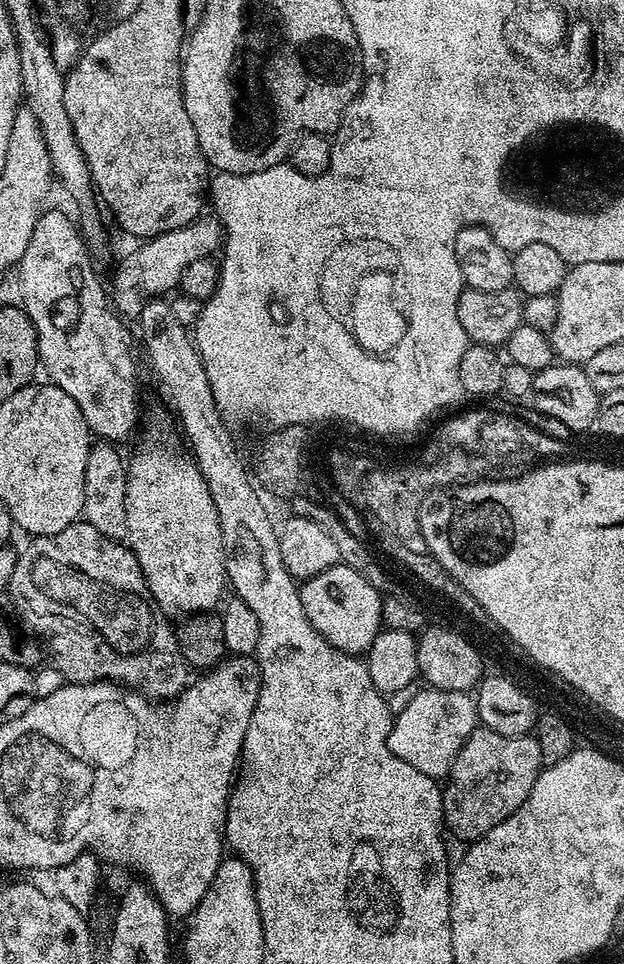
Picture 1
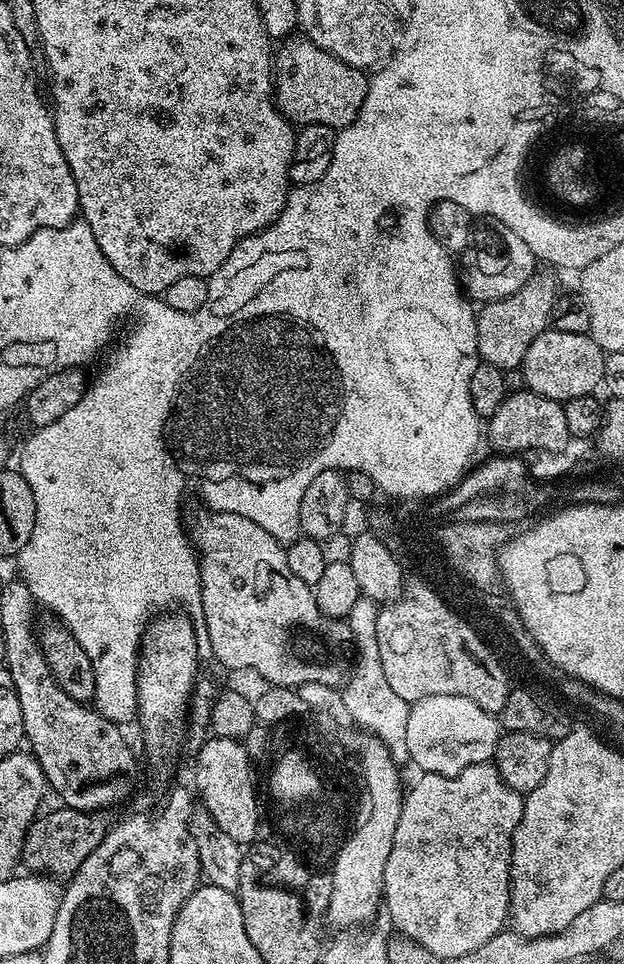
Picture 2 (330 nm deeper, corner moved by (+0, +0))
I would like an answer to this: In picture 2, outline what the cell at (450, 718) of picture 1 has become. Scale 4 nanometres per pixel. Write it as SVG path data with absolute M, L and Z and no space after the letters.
M438 694L417 700L408 709L406 751L408 751L408 760L416 763L421 773L433 772L443 776L453 776L466 770L466 766L491 761L495 757L496 743L500 741L501 735L499 719L493 713L482 710L478 702L470 702L470 698L462 698L454 694Z

